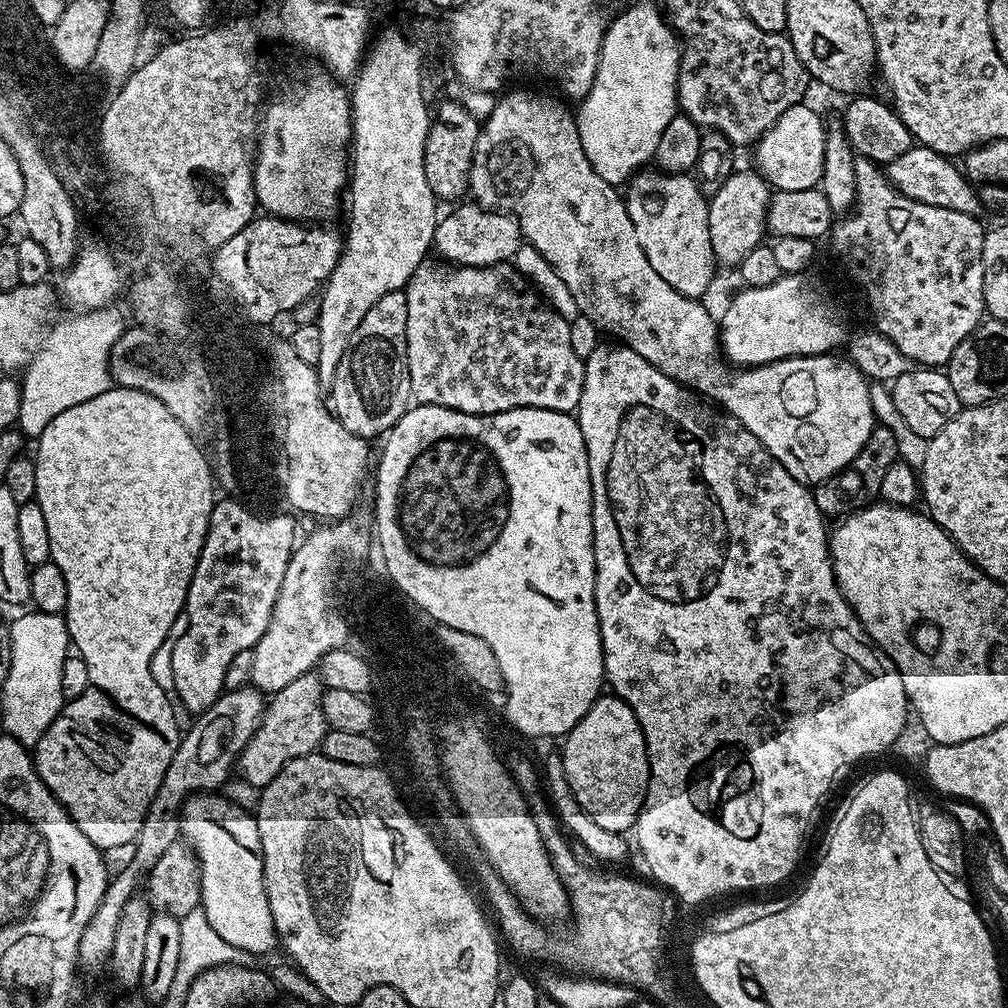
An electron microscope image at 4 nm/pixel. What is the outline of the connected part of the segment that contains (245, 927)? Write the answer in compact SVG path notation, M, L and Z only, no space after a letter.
M220 794L189 796L180 810L180 836L200 864L200 907L219 936L232 948L241 948L260 958L263 952L278 948L276 927L270 914L268 895L264 893L264 859L260 857L260 839L255 815L243 812L236 804L223 800Z

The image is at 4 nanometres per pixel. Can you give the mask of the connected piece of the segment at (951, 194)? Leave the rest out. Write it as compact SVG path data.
M913 146L906 154L898 154L886 165L888 181L906 198L922 202L926 206L938 206L946 210L958 210L971 216L979 213L982 201L967 176L956 168L949 157L923 146Z

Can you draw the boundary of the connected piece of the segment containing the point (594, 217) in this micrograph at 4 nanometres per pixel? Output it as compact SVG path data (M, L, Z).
M505 91L497 99L494 110L481 123L468 175L471 199L481 208L492 210L497 207L500 196L504 196L500 200L504 207L501 209L515 216L527 247L529 244L538 255L544 256L545 262L556 271L557 278L564 283L563 291L572 295L569 296L571 303L575 304L579 315L590 318L601 333L617 336L612 338L623 347L642 354L642 358L662 370L662 374L695 390L742 422L795 480L815 486L842 471L862 446L866 446L866 438L870 438L878 424L871 410L869 381L855 364L847 358L839 360L836 354L825 354L795 356L739 370L729 367L718 343L717 317L712 317L699 299L678 294L670 282L658 278L642 246L638 246L638 234L634 222L630 222L625 197L621 193L619 196L613 185L594 174L594 166L590 166L578 138L575 115L568 113L559 99L512 91Z

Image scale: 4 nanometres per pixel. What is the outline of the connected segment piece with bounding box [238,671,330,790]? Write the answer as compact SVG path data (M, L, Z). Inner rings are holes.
M310 671L305 676L294 678L290 686L278 690L267 701L264 710L264 719L260 721L258 730L250 738L250 742L240 752L238 761L238 776L248 784L253 784L256 790L262 790L278 775L284 767L294 758L311 756L319 749L320 743L324 741L324 735L330 731L328 721L324 719L324 706L322 703L322 685L319 675Z

